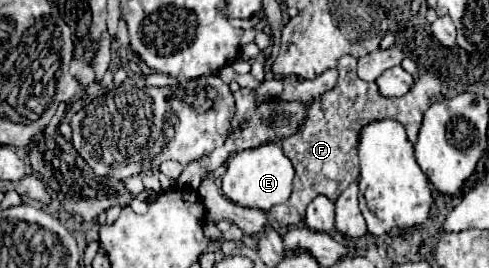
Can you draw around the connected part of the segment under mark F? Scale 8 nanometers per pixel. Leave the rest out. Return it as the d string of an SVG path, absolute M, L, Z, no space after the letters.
M343 56L337 64L337 70L339 70L337 86L333 90L325 92L323 96L319 96L319 100L309 104L309 118L307 118L303 130L281 142L283 154L291 160L291 164L295 168L291 198L287 202L271 208L273 218L281 226L297 226L305 216L307 204L315 196L323 194L331 202L335 202L339 198L339 194L351 182L355 182L359 178L359 156L357 156L359 132L371 120L387 120L387 118L399 120L407 132L407 140L411 140L411 144L415 144L425 110L435 100L439 100L441 82L431 74L421 76L405 96L383 98L379 94L375 82L359 80L359 76L355 72L357 70L357 58Z

